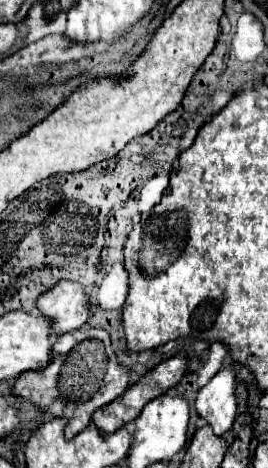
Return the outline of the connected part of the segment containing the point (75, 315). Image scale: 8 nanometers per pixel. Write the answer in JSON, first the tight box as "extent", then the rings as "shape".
{"extent":[37,281,89,333],"shape":[[[61,281],[37,299],[37,309],[51,321],[53,333],[75,331],[89,319],[89,301],[83,287],[73,281]]]}

